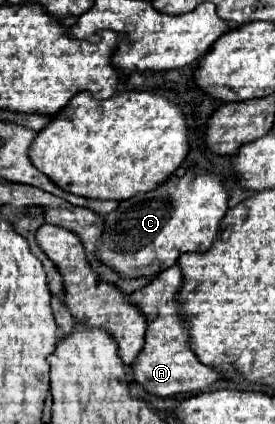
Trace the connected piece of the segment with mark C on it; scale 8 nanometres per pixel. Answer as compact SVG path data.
M198 174L198 176L184 176L174 178L168 184L158 186L152 192L136 194L124 202L118 204L116 210L104 216L104 230L96 244L96 256L98 260L116 270L122 278L148 278L152 274L158 274L170 266L176 264L176 260L186 252L206 252L220 228L220 220L224 218L228 210L228 190L222 182L222 176L218 174Z

